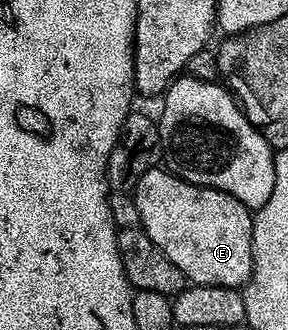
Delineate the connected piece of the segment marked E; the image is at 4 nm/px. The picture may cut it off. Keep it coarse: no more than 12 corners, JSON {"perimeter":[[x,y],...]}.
{"perimeter":[[144,172],[142,229],[187,283],[245,287],[254,214],[236,196]]}

